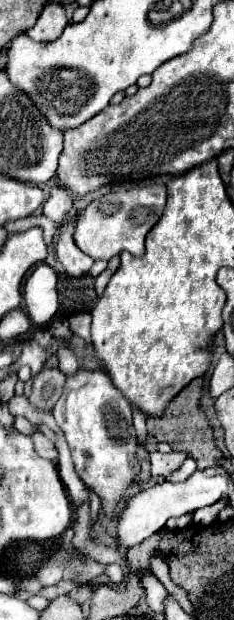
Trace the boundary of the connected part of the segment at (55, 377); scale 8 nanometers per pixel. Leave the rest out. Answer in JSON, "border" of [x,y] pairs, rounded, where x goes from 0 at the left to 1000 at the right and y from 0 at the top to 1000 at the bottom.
{"border":[[[184,592],[150,611],[141,611],[141,631],[124,637],[124,647],[150,653],[150,656],[192,656],[192,660],[218,660],[244,644],[261,640],[261,631],[269,631],[269,621],[278,621],[278,605],[252,598],[252,595],[226,595],[226,592]]]}

